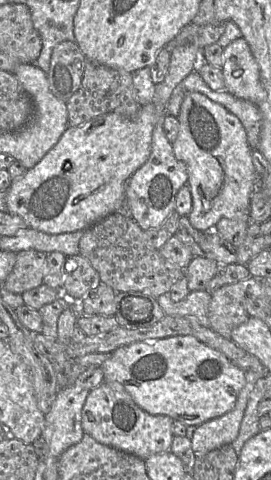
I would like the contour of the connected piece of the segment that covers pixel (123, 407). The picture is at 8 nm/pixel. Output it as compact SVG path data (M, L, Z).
M105 382L89 392L82 410L82 428L86 434L143 460L153 454L170 451L174 437L173 421L167 415L149 414L134 402L129 393L115 390Z

